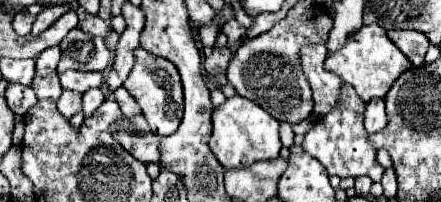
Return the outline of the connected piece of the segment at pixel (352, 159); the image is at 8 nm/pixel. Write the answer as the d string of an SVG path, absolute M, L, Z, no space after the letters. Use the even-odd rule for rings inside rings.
M342 85L342 95L338 103L334 105L334 111L326 113L322 119L314 123L314 127L306 133L302 149L308 151L314 159L318 159L328 175L338 175L340 179L344 177L360 177L366 175L372 181L380 181L384 175L384 167L378 165L374 149L368 145L366 129L364 129L364 109L366 103L356 95L352 85Z

